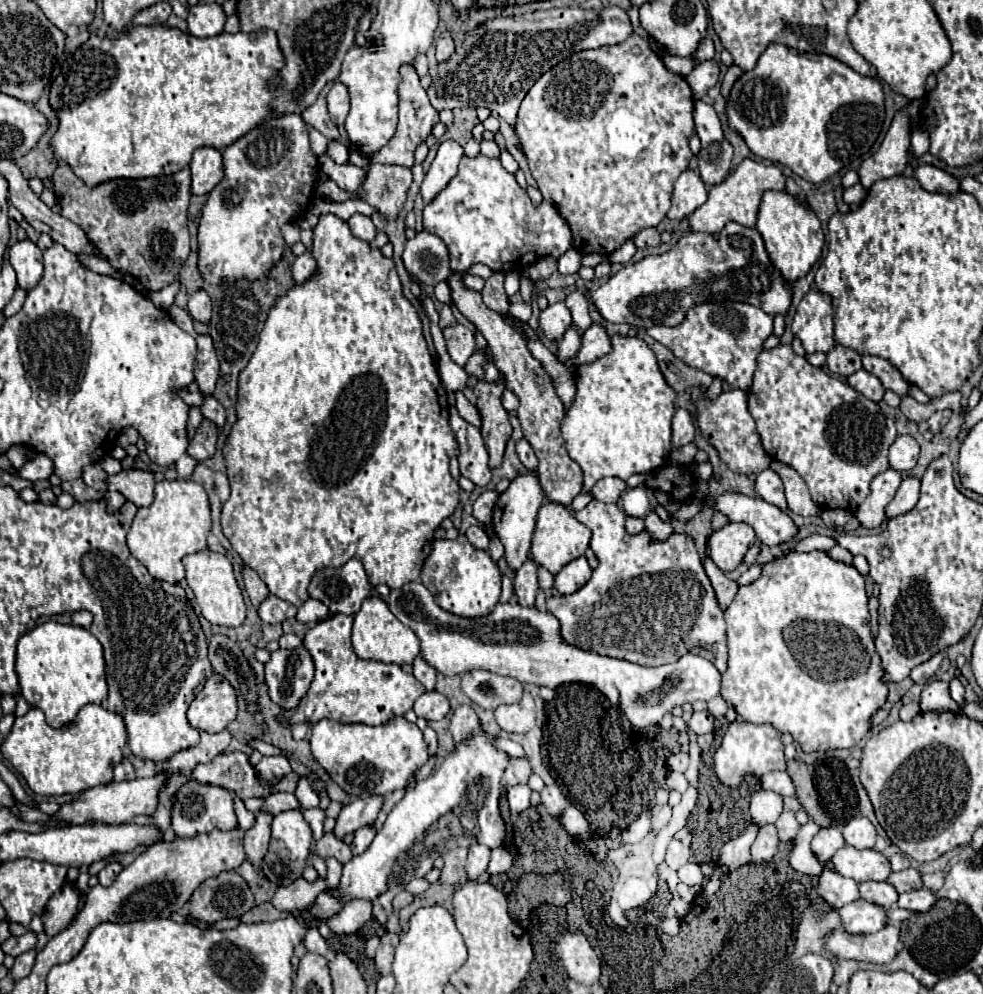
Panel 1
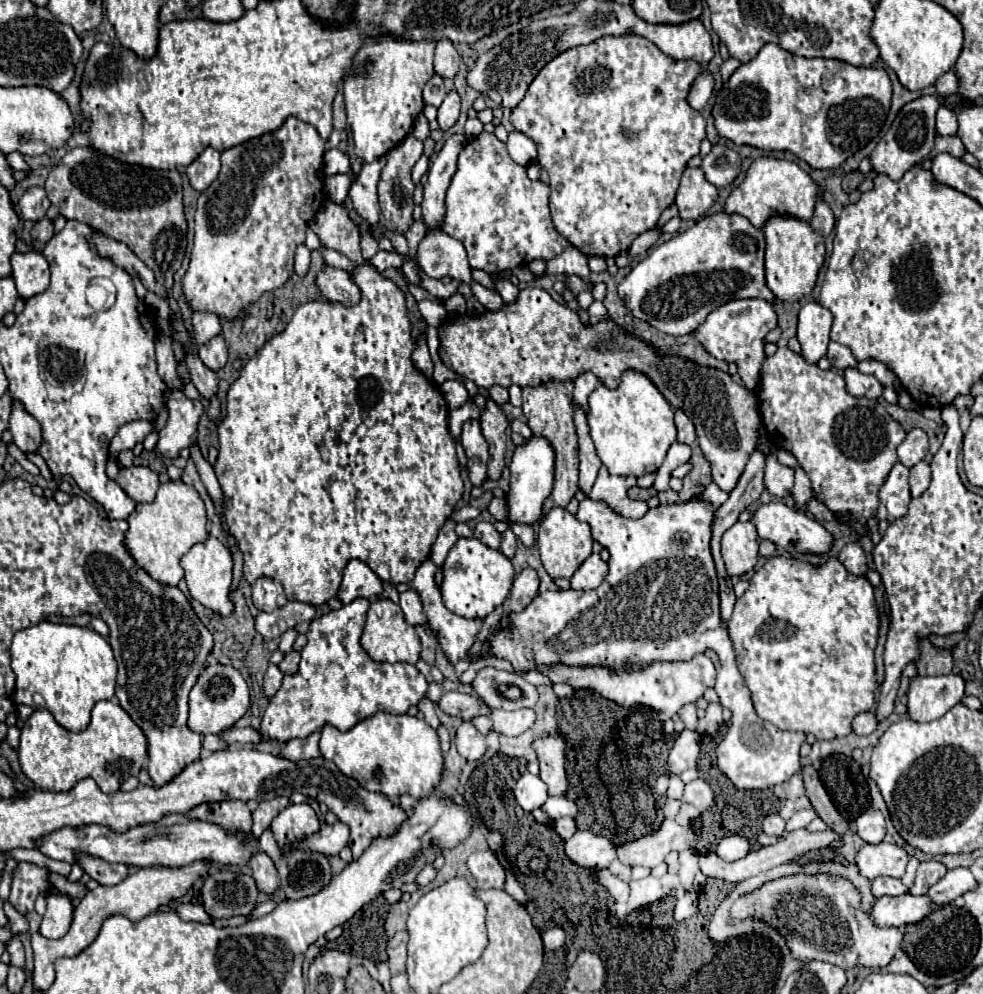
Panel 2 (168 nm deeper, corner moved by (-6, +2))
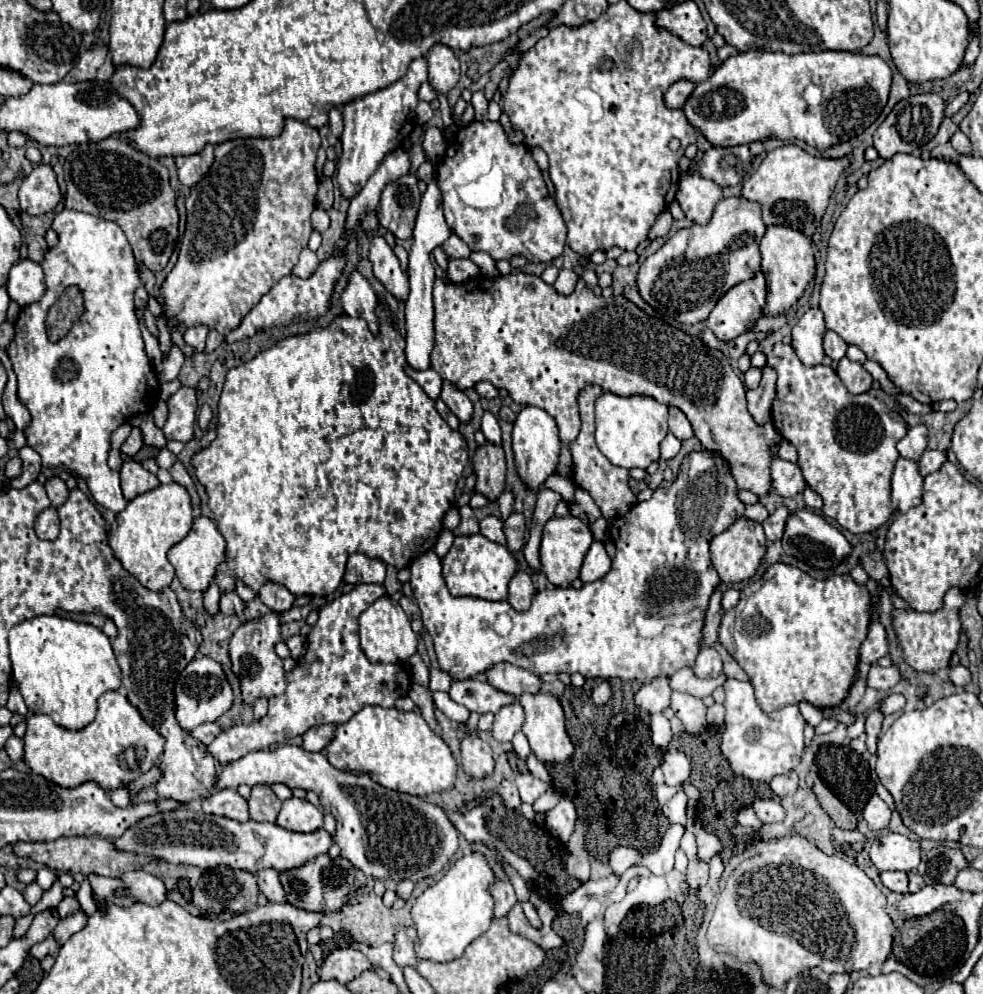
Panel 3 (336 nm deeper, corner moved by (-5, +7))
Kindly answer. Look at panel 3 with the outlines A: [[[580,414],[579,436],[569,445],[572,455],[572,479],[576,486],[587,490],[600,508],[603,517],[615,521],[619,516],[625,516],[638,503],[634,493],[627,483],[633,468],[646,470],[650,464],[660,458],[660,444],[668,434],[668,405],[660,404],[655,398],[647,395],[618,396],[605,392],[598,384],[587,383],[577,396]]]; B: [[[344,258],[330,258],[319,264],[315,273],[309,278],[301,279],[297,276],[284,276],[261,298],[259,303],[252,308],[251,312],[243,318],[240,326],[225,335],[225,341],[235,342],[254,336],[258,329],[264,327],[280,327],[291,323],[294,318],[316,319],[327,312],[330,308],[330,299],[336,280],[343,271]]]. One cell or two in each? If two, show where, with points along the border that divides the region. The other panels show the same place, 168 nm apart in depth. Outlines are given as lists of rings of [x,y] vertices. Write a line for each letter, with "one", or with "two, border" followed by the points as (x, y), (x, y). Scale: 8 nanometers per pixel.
A: two, border (603, 391), (594, 401), (594, 440), (598, 449), (612, 463), (626, 467), (629, 470)
B: one

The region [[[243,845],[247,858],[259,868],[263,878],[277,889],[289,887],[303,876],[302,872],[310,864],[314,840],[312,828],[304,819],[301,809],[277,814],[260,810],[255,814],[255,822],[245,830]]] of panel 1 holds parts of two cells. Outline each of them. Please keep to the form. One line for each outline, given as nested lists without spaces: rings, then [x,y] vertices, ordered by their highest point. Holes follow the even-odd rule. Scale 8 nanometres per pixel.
[[[301,809],[273,814],[268,851],[258,866],[260,873],[274,889],[289,887],[303,876],[302,872],[310,864],[313,847],[312,828],[304,819]]]
[[[260,810],[255,814],[255,822],[245,830],[244,850],[247,858],[257,867],[268,851],[272,821],[273,814]]]

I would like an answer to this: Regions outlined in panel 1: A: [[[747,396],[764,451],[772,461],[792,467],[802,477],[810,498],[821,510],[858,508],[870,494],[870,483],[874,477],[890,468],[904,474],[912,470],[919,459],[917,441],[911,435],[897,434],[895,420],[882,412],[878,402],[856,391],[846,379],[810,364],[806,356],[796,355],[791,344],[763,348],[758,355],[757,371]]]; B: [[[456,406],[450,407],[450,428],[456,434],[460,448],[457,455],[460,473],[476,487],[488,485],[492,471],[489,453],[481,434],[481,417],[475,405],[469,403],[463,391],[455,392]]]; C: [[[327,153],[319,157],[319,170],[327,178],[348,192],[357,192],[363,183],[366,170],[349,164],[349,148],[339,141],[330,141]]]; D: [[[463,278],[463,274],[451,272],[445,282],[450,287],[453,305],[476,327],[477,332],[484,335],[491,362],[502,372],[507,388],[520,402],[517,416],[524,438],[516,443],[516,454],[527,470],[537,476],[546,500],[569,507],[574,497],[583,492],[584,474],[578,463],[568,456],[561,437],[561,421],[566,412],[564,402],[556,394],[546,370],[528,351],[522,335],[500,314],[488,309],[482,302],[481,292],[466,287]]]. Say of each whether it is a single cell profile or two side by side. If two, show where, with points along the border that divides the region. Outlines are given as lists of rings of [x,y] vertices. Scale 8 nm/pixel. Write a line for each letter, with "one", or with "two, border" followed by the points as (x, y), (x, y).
A: two, border (897, 434), (888, 448), (887, 456), (890, 467)
B: two, border (455, 407), (457, 412), (468, 423), (480, 430)
C: two, border (326, 154), (337, 164), (349, 164)
D: two, border (525, 438), (537, 457), (538, 465), (535, 474)

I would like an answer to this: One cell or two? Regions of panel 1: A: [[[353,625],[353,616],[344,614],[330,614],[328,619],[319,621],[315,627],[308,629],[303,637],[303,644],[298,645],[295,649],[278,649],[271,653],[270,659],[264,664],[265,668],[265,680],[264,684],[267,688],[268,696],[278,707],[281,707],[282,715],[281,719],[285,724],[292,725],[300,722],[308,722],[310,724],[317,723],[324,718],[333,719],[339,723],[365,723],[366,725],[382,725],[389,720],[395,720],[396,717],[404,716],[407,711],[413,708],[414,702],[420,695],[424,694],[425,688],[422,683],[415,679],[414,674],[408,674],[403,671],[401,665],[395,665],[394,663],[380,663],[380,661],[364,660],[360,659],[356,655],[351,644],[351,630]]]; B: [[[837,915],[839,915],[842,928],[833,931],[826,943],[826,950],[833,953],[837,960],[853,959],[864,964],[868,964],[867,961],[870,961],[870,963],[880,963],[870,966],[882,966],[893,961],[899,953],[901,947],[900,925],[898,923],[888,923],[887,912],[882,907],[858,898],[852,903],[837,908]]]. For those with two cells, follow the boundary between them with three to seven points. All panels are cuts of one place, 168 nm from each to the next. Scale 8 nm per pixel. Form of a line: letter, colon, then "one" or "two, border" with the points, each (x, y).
A: two, border (303, 643), (313, 661), (313, 681), (309, 685), (305, 696), (294, 710), (283, 710)
B: two, border (888, 923), (875, 931), (856, 934), (851, 934), (842, 927)

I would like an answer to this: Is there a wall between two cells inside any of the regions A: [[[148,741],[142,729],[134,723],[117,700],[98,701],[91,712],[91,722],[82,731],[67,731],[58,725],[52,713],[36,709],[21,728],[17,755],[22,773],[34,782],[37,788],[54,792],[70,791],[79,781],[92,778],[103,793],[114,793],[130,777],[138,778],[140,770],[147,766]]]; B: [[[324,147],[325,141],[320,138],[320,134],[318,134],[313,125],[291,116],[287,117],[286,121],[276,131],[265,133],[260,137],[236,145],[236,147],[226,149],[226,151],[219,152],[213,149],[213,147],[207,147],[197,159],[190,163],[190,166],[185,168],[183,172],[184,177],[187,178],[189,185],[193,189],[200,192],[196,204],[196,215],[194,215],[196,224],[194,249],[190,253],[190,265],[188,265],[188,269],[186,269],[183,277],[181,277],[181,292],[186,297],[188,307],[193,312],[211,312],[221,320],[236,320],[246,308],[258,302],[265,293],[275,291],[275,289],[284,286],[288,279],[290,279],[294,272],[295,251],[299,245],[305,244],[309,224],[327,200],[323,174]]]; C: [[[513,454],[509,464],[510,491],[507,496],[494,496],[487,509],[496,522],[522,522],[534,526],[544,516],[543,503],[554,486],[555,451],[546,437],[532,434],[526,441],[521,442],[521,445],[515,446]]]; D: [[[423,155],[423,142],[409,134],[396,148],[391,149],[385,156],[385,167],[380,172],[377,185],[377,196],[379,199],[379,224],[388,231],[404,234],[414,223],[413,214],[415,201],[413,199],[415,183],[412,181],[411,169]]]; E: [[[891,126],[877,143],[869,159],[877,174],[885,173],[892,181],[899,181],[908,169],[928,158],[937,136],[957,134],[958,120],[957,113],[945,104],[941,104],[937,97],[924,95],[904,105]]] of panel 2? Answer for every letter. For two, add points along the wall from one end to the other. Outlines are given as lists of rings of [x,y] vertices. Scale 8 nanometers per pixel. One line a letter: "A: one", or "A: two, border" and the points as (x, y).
A: one
B: two, border (221, 152), (217, 176), (200, 192)
C: two, border (505, 496), (508, 507), (508, 522)
D: one
E: two, border (941, 104), (935, 114), (934, 125), (937, 135)

